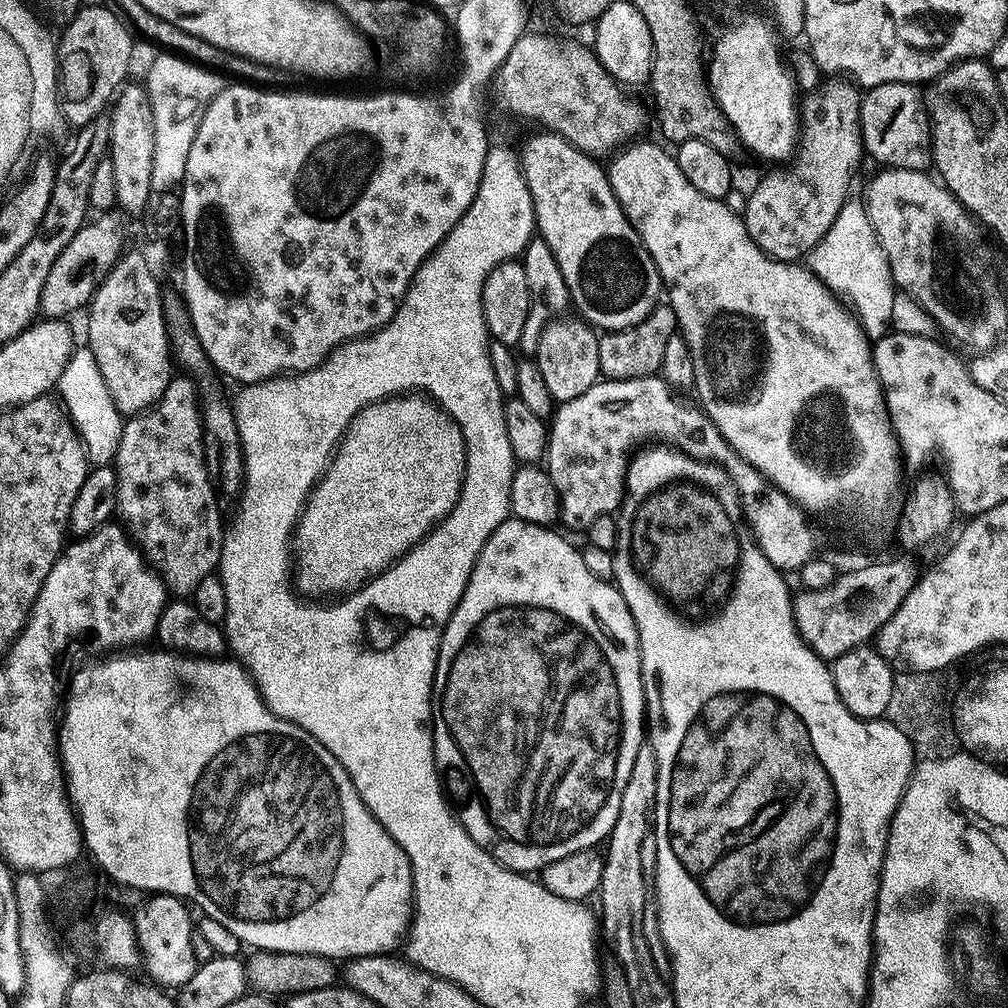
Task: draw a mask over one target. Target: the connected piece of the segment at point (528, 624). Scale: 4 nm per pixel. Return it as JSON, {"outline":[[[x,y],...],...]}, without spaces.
{"outline":[[[509,518],[502,522],[502,526],[498,526],[498,530],[494,530],[494,534],[490,534],[486,546],[482,546],[482,550],[478,554],[476,565],[472,568],[470,578],[464,587],[462,598],[452,612],[452,616],[448,619],[448,625],[440,639],[440,649],[436,659],[436,677],[432,683],[432,719],[430,727],[432,729],[432,749],[436,755],[436,770],[440,774],[443,787],[446,789],[455,811],[458,813],[460,824],[468,831],[470,838],[474,838],[476,845],[486,849],[498,863],[504,865],[505,868],[512,869],[514,872],[523,872],[525,874],[539,873],[550,862],[558,862],[578,850],[596,848],[599,845],[599,840],[607,841],[611,837],[612,827],[618,818],[618,810],[622,806],[622,790],[626,790],[626,782],[630,782],[630,770],[634,770],[634,754],[638,754],[640,745],[645,743],[646,740],[646,707],[644,708],[644,703],[646,703],[644,695],[646,681],[640,670],[640,635],[636,629],[634,618],[630,614],[620,589],[616,587],[615,583],[609,582],[602,577],[596,577],[591,573],[589,567],[586,566],[586,562],[583,561],[581,549],[577,546],[575,548],[566,537],[559,536],[558,533],[552,531],[556,530],[543,524],[528,524],[525,520]]]}

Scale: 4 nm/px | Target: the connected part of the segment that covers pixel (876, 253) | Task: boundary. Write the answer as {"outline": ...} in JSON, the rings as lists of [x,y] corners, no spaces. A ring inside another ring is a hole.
{"outline":[[[855,194],[848,196],[830,230],[826,230],[824,237],[807,253],[807,260],[812,275],[850,309],[869,341],[875,342],[888,335],[898,289],[892,282],[888,259],[868,217],[867,203],[861,197],[859,200]]]}

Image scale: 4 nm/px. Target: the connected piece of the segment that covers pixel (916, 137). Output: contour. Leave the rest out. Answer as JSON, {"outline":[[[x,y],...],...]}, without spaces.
{"outline":[[[883,84],[882,86],[874,86],[873,88],[867,89],[863,93],[862,99],[860,101],[860,133],[864,139],[864,151],[870,157],[873,156],[880,164],[889,164],[889,169],[892,170],[924,170],[929,167],[930,157],[932,154],[932,126],[930,123],[929,113],[926,111],[925,101],[922,99],[915,87],[911,84]]]}

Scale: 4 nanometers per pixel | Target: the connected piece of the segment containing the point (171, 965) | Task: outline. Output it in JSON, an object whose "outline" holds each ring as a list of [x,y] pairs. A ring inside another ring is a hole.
{"outline":[[[152,894],[149,895],[145,900],[148,901],[146,901],[145,904],[137,910],[136,914],[134,913],[134,923],[136,927],[136,936],[139,940],[139,946],[142,949],[143,957],[146,959],[146,966],[148,962],[148,970],[152,974],[153,978],[159,981],[156,981],[159,985],[168,986],[164,984],[170,984],[173,986],[173,988],[179,987],[181,984],[185,984],[188,981],[188,979],[190,979],[190,977],[192,977],[192,975],[196,973],[198,967],[197,962],[194,958],[193,947],[191,946],[191,936],[194,933],[194,916],[192,920],[191,914],[188,913],[189,905],[185,903],[185,901],[181,899],[181,897],[179,896],[170,896],[167,894]]]}

